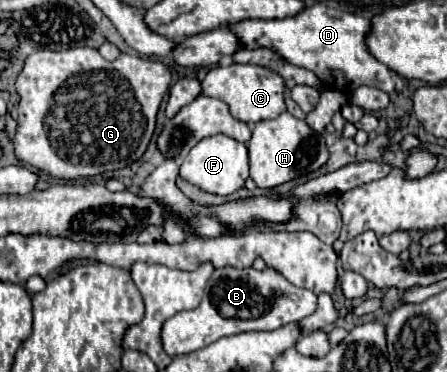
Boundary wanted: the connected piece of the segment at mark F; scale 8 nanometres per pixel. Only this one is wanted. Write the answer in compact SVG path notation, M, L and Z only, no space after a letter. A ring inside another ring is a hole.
M226 135L206 137L196 143L186 155L184 163L180 165L180 177L206 193L230 195L236 189L244 187L244 181L248 179L248 149L244 143L238 143Z

